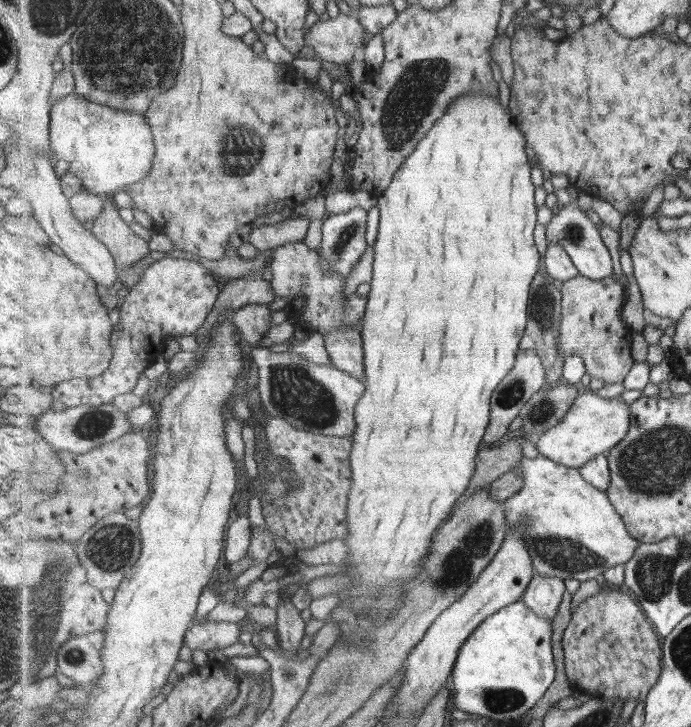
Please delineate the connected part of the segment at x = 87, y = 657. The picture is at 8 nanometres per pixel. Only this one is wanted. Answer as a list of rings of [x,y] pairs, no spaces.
[[[105,630],[93,634],[71,638],[59,649],[59,671],[69,676],[75,683],[88,687],[90,682],[98,680],[103,671],[103,641]]]

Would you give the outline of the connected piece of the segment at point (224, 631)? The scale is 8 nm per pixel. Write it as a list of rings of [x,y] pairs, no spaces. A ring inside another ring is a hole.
[[[207,620],[190,627],[184,644],[191,650],[216,651],[235,644],[239,636],[241,636],[241,626],[238,623]]]

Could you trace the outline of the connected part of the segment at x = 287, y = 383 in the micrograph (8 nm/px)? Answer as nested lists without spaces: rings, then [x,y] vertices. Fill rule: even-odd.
[[[255,350],[258,390],[264,409],[272,417],[283,418],[299,430],[325,436],[349,437],[355,434],[355,405],[365,394],[366,383],[334,366],[311,362],[295,351]]]

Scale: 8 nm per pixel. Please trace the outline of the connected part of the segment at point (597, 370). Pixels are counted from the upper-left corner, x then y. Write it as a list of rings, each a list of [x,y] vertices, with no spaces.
[[[583,275],[566,280],[562,291],[561,336],[557,351],[563,358],[579,355],[585,359],[587,373],[592,377],[603,378],[606,384],[624,382],[634,368],[636,359],[632,353],[632,340],[635,335],[623,318],[627,289],[615,277],[608,276],[591,280]]]

